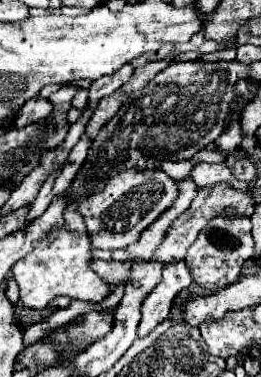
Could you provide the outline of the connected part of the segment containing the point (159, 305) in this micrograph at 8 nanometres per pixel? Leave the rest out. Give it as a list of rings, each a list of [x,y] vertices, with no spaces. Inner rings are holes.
[[[185,261],[169,263],[163,267],[163,279],[155,287],[155,291],[145,299],[143,303],[143,317],[139,323],[139,337],[147,337],[159,323],[163,323],[169,317],[169,311],[173,307],[175,297],[187,289],[193,283],[189,269],[185,267]]]

